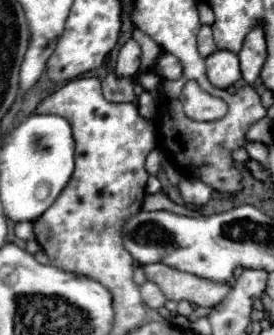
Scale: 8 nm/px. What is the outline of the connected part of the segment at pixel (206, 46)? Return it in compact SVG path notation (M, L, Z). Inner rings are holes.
M203 25L201 31L199 31L199 37L197 37L197 45L199 45L199 53L201 57L209 57L211 53L217 51L217 45L213 41L213 31L209 25Z

